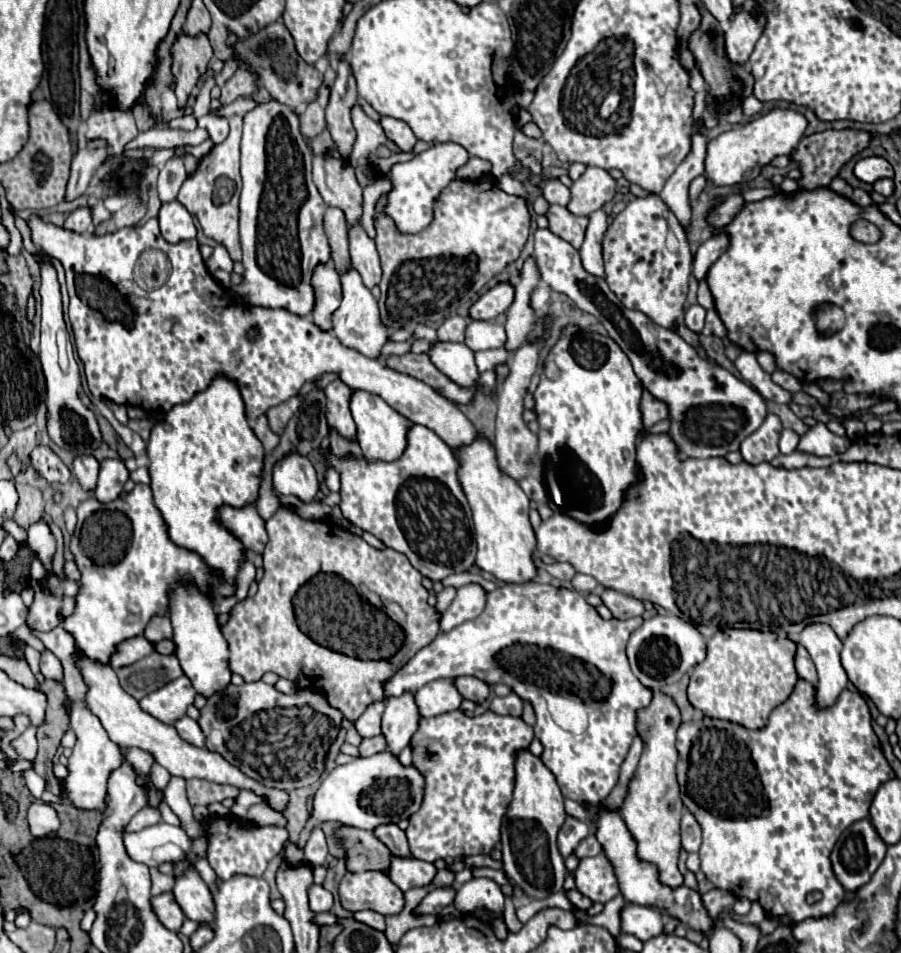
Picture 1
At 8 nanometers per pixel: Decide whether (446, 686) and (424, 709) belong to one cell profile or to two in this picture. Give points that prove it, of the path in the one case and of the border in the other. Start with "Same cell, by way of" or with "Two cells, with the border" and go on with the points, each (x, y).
Same cell, by way of (431, 696)

